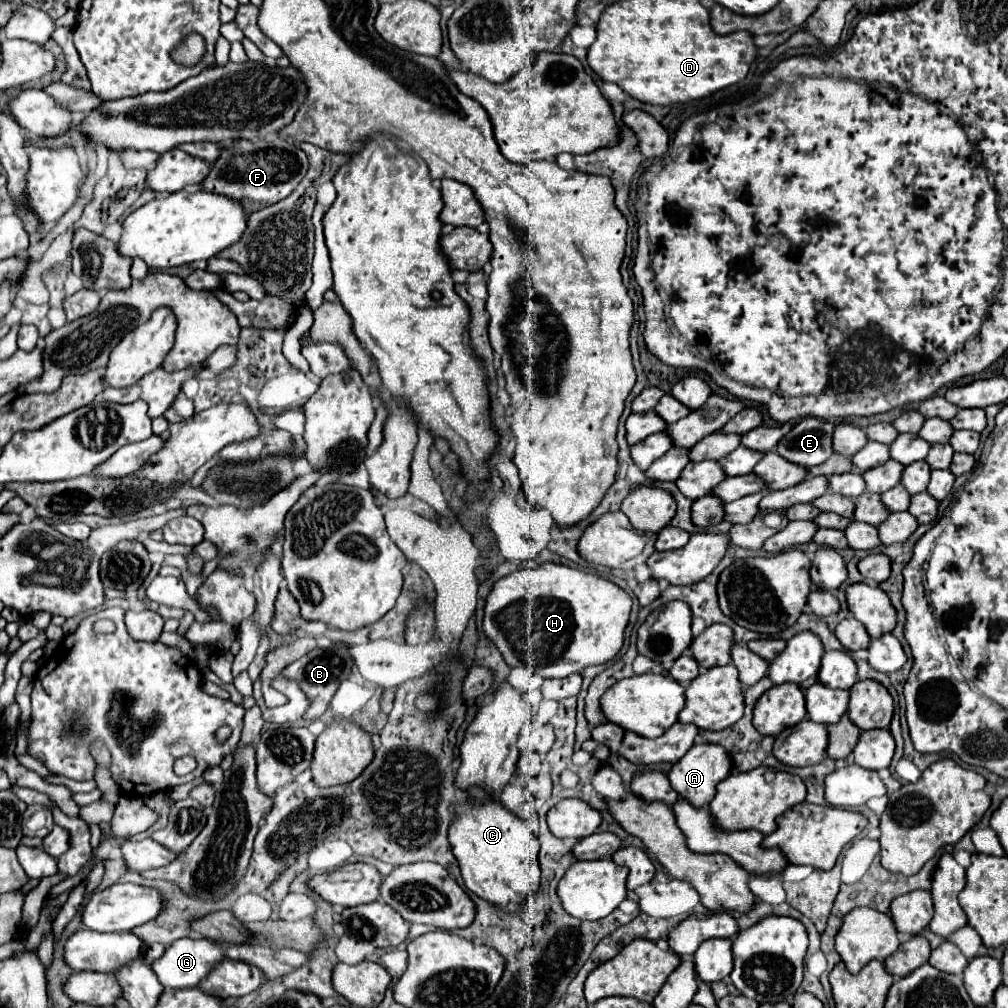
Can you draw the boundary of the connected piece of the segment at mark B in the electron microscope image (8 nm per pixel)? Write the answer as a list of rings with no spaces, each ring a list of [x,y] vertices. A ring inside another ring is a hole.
[[[334,643],[334,647],[330,647],[330,649],[320,649],[320,647],[316,647],[314,651],[310,651],[308,655],[300,657],[298,661],[294,661],[294,663],[290,663],[290,665],[286,667],[284,675],[290,677],[290,679],[296,679],[298,685],[302,687],[302,691],[304,691],[304,693],[310,697],[310,701],[312,701],[312,705],[310,705],[310,709],[306,711],[304,719],[318,719],[320,715],[324,715],[324,711],[328,709],[328,703],[332,701],[332,697],[334,697],[334,693],[338,691],[340,683],[348,679],[348,675],[350,675],[350,671],[352,671],[352,665],[354,665],[354,663],[352,663],[352,657],[348,655],[348,651],[350,651],[350,647],[348,647],[346,643]]]

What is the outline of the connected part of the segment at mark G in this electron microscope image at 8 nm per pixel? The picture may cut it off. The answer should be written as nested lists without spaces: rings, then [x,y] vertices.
[[[184,937],[174,941],[160,959],[152,963],[152,971],[160,977],[162,987],[180,989],[196,987],[206,973],[224,959],[224,951],[204,937]]]

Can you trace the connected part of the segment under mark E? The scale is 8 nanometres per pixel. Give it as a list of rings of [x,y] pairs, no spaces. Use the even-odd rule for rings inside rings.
[[[806,417],[802,419],[784,439],[778,443],[778,453],[798,465],[804,467],[814,467],[824,463],[832,453],[832,433],[834,433],[834,423],[816,419],[816,417]]]

